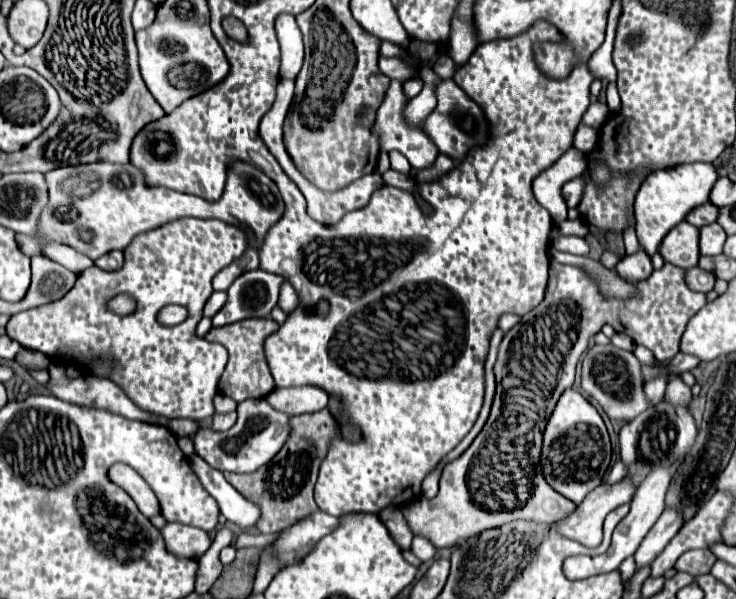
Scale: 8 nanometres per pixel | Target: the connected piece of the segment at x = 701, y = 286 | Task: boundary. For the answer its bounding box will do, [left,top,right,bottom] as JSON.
[684,266,714,292]

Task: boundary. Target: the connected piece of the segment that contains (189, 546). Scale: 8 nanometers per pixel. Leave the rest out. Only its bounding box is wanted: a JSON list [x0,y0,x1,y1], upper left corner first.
[162,522,212,560]

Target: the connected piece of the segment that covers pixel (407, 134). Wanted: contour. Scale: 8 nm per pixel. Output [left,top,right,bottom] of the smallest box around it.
[374,80,438,169]

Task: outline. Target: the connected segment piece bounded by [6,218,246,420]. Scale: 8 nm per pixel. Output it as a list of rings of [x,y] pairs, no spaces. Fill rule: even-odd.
[[[182,218],[163,227],[138,234],[124,250],[126,262],[116,272],[104,272],[96,266],[78,274],[74,288],[60,300],[42,304],[38,308],[14,314],[6,326],[10,338],[20,342],[28,350],[42,352],[50,358],[62,356],[62,360],[74,360],[82,368],[90,368],[94,360],[108,360],[112,370],[108,378],[118,384],[124,394],[144,412],[156,412],[164,418],[192,418],[206,420],[214,414],[214,396],[218,394],[218,380],[224,372],[228,352],[224,346],[212,346],[208,340],[196,336],[196,325],[202,318],[202,308],[213,290],[212,279],[224,266],[234,262],[246,250],[246,238],[236,228],[222,220]],[[116,294],[132,294],[136,298],[136,312],[130,316],[118,316],[106,308],[106,302]],[[166,304],[180,304],[188,310],[188,318],[176,326],[162,326],[156,322],[156,314]]]

